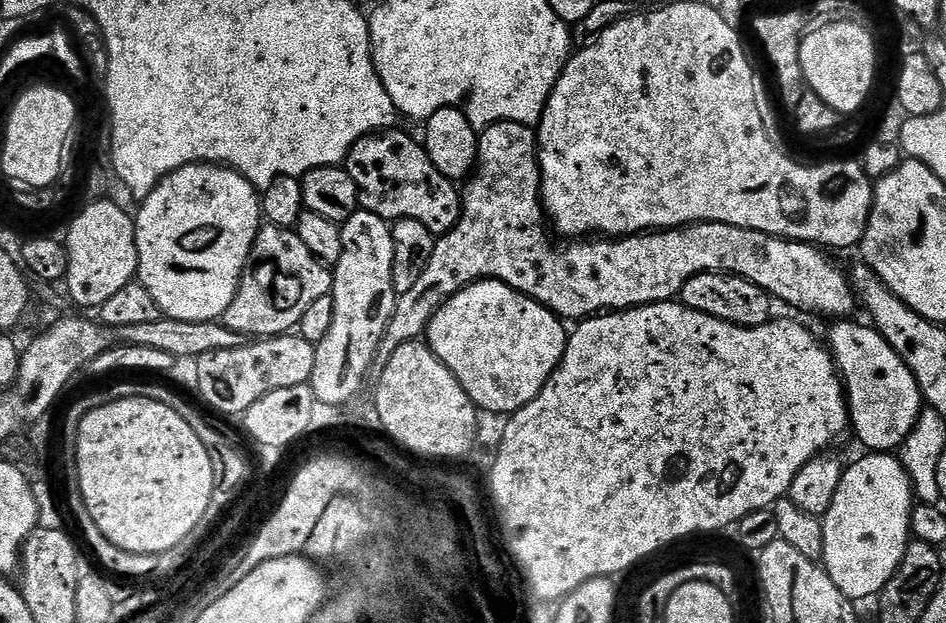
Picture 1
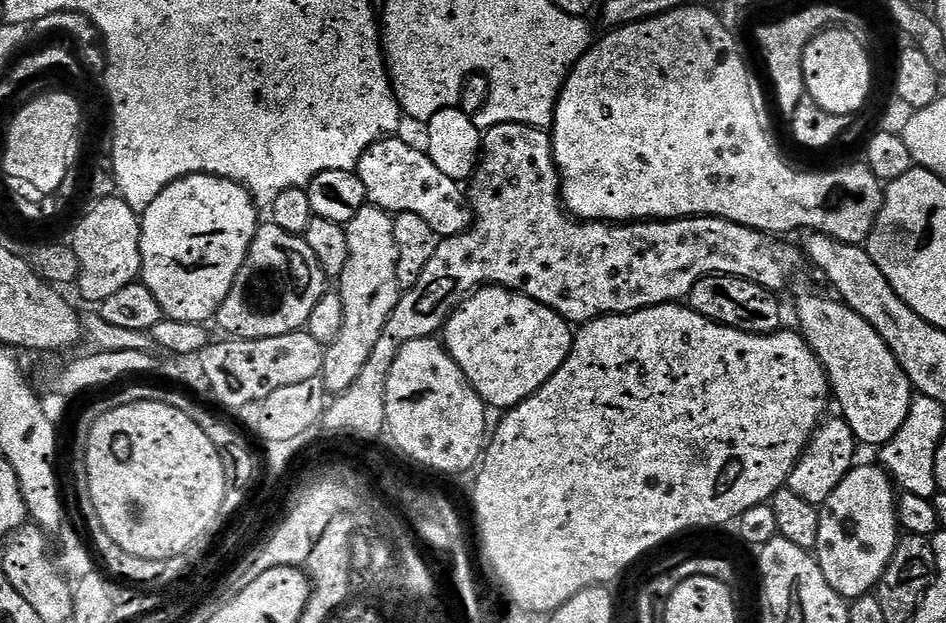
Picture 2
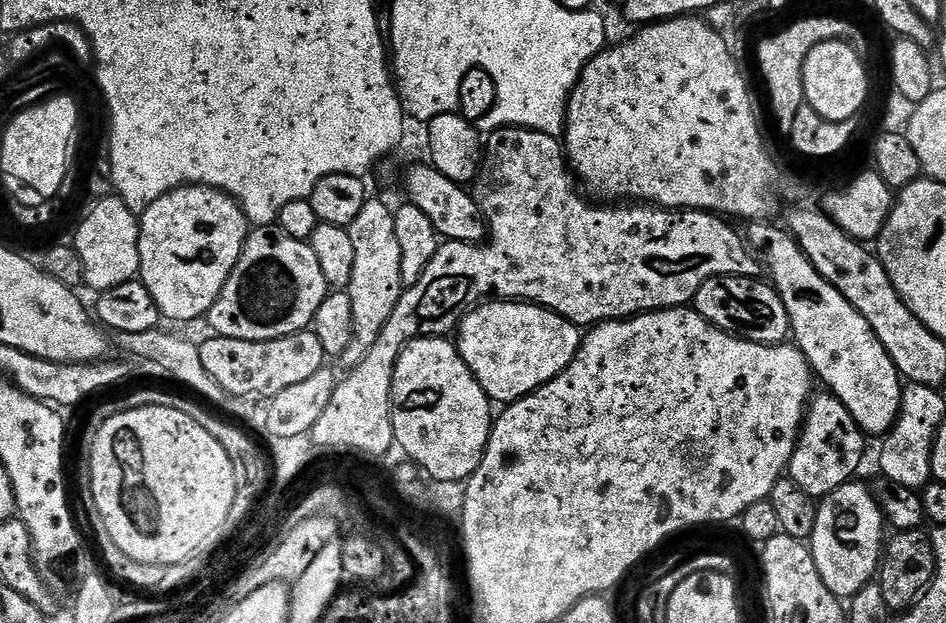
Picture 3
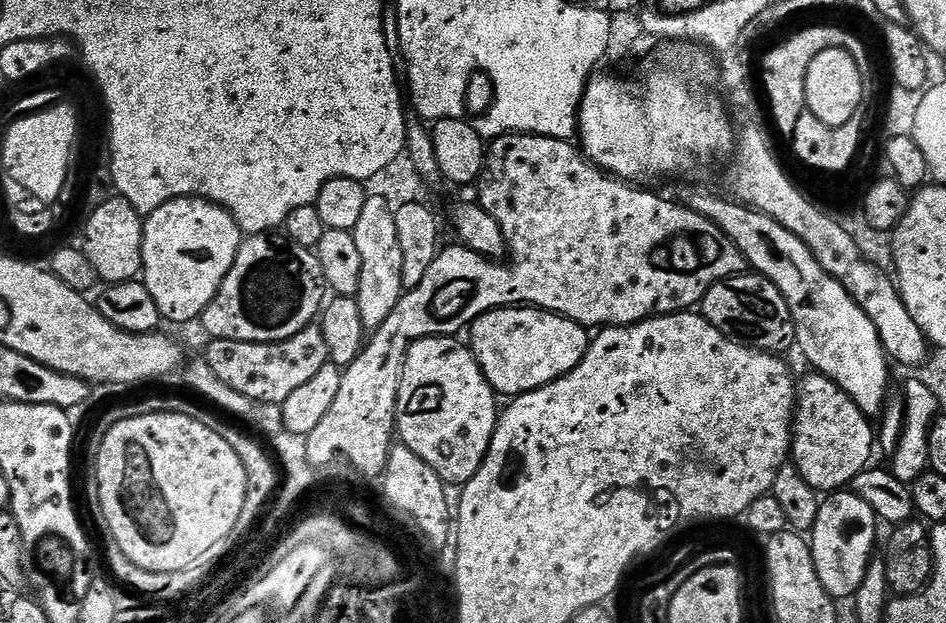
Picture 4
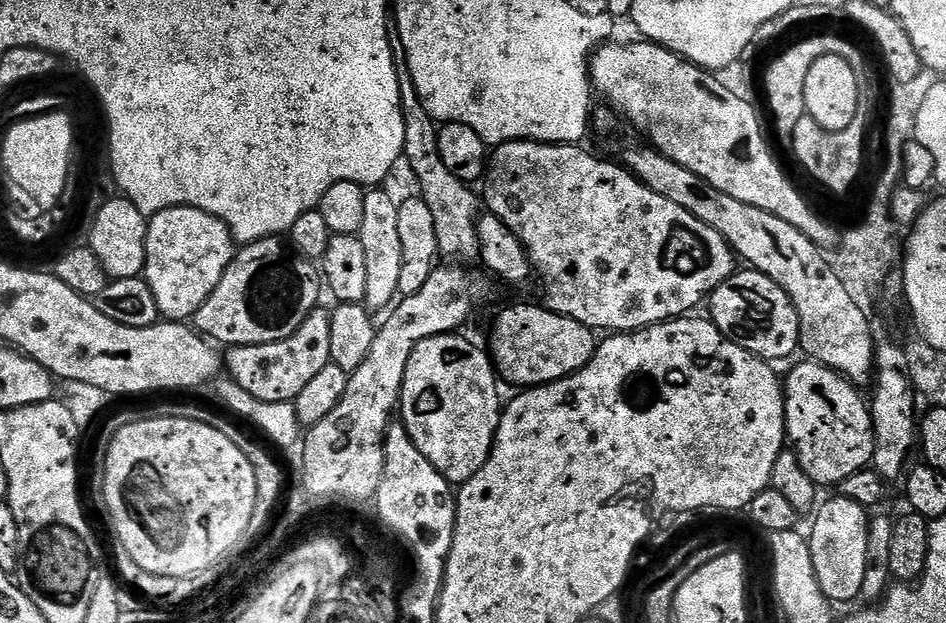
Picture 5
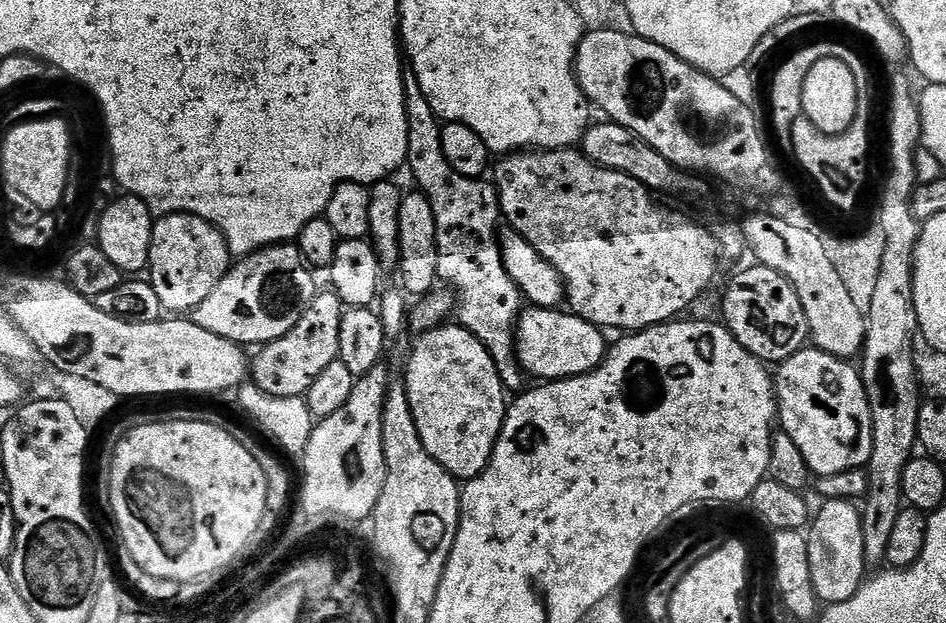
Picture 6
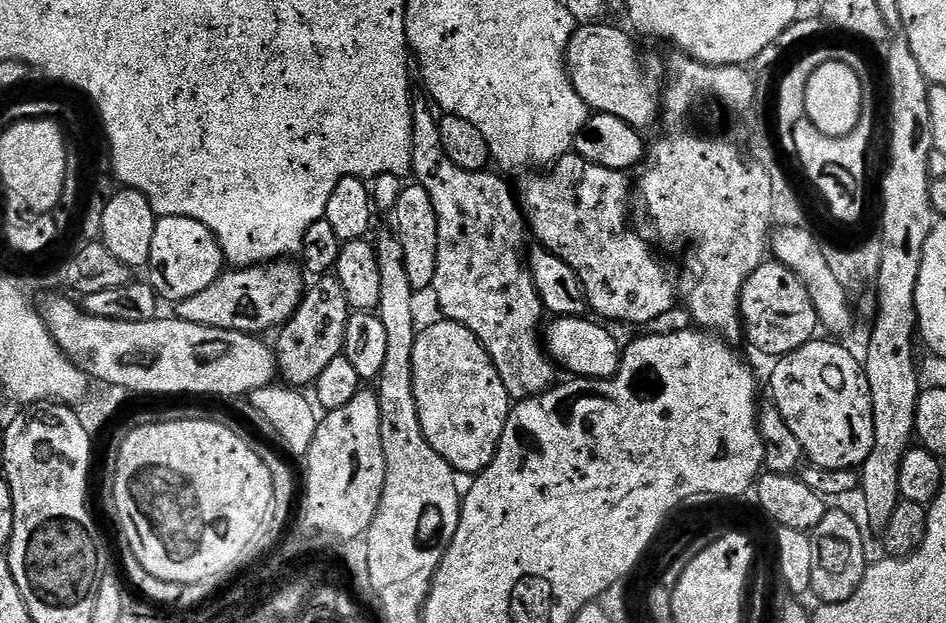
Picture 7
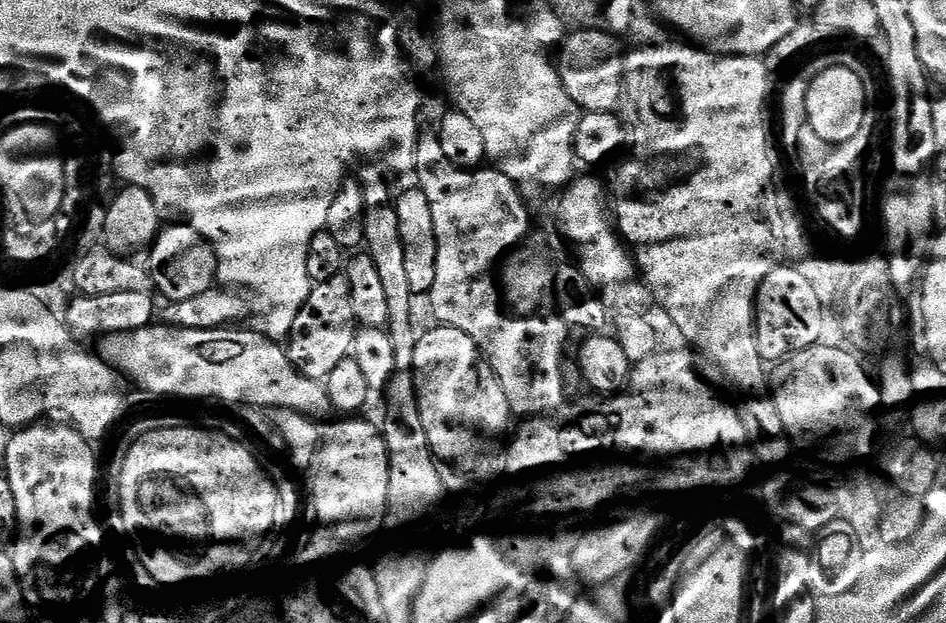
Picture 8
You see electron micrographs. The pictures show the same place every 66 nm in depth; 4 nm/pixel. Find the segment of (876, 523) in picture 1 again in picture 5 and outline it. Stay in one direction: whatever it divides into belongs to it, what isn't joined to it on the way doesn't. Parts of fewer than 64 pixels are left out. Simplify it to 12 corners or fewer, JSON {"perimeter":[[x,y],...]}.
{"perimeter":[[839,494],[810,543],[829,600],[860,596],[870,516]]}

